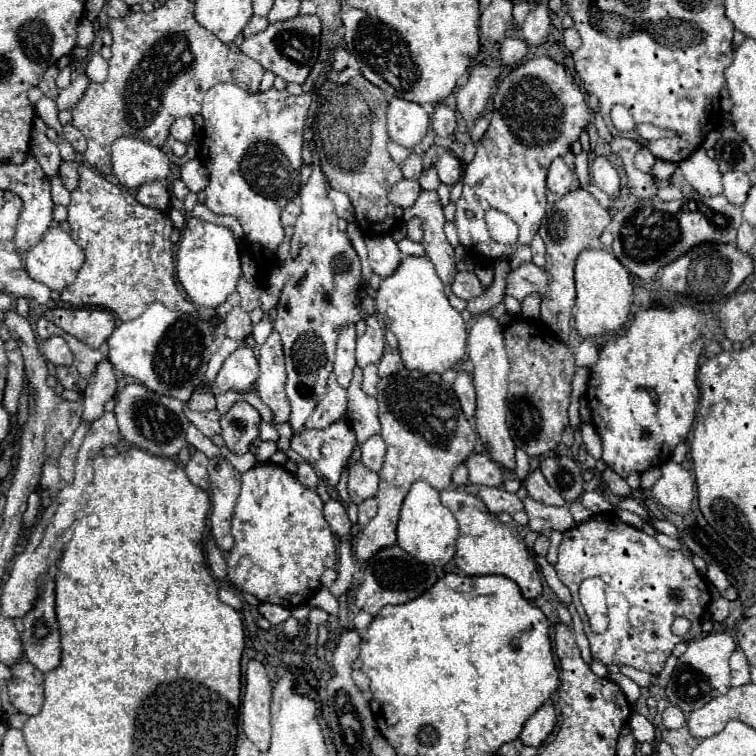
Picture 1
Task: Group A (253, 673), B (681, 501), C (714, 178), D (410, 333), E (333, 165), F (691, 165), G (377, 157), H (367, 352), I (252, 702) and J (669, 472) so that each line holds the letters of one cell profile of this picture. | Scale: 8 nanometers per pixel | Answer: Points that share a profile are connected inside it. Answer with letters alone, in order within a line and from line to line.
A I
B J
C F
D
E G
H

